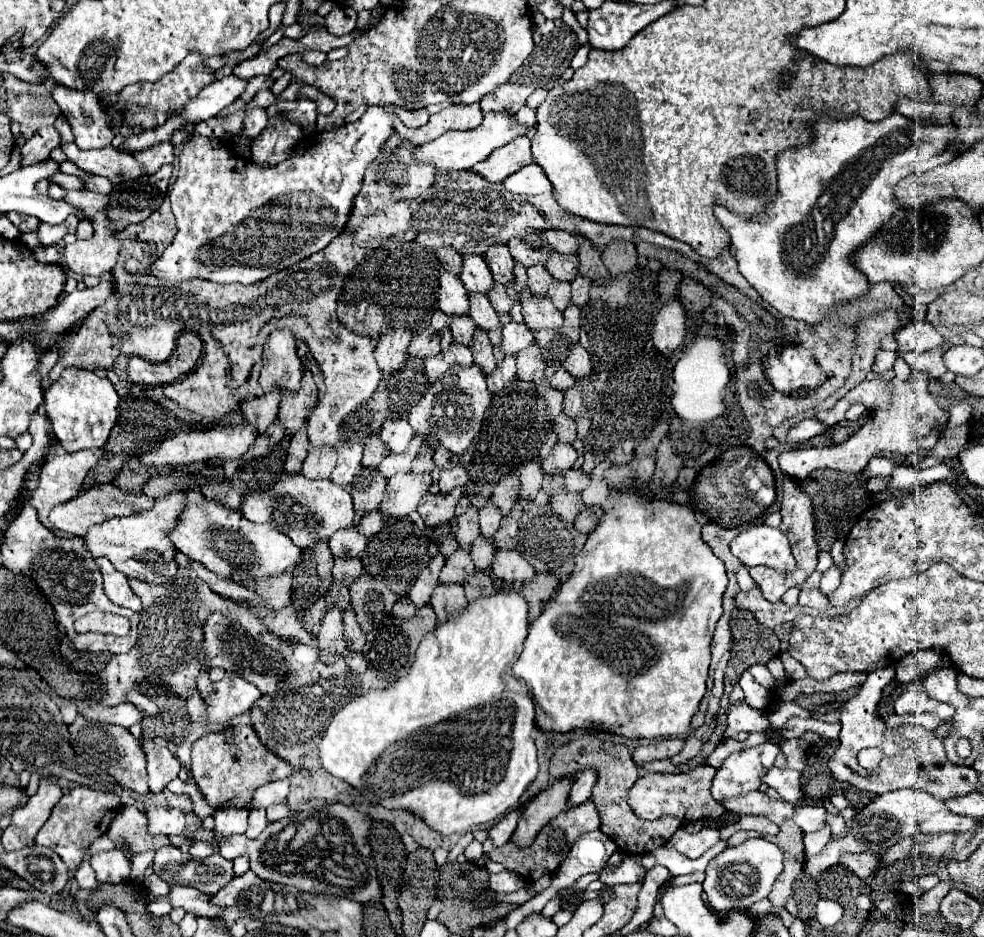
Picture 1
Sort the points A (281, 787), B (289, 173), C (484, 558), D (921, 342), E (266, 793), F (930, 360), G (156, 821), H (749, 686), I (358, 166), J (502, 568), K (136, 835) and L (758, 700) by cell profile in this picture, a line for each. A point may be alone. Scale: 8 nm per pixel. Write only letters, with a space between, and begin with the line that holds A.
A E
B I
C
D
F
G
H L
J
K

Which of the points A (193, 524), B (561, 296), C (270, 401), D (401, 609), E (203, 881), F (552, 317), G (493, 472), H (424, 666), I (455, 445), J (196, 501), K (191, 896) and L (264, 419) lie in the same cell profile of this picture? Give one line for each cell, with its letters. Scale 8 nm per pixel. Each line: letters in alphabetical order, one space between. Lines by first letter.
A J
B
C L
D
E
F
G
H
I
K

